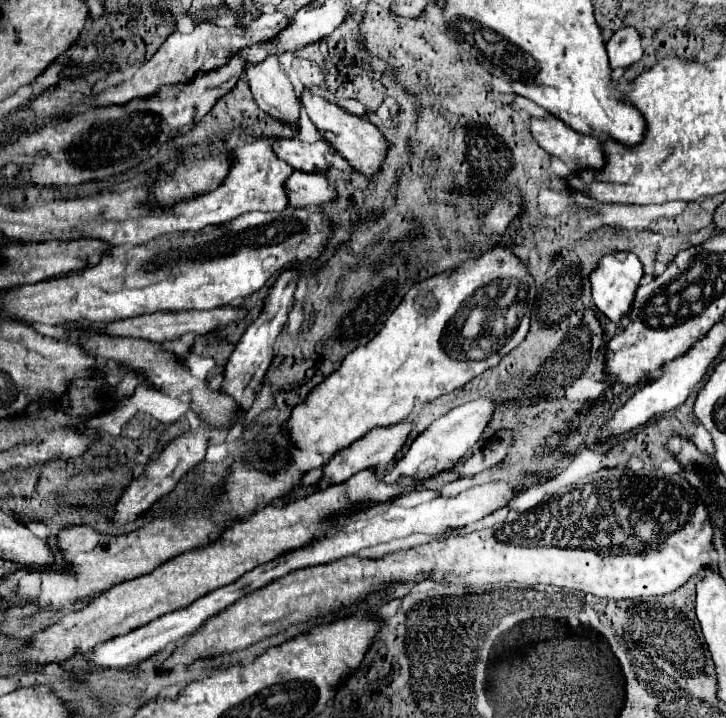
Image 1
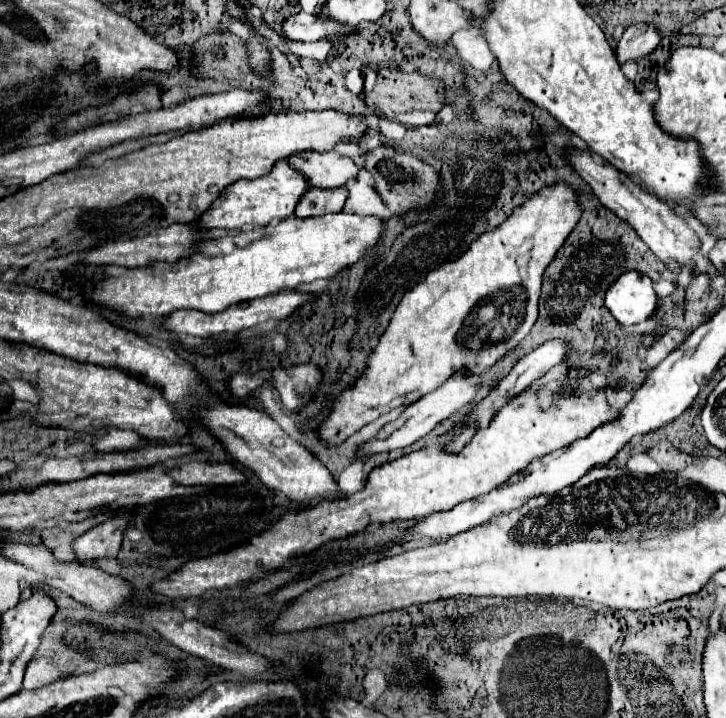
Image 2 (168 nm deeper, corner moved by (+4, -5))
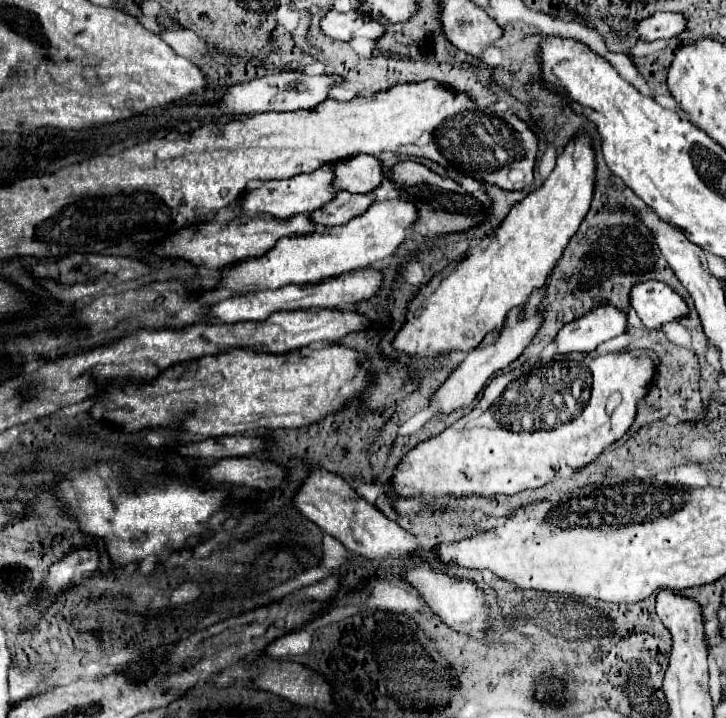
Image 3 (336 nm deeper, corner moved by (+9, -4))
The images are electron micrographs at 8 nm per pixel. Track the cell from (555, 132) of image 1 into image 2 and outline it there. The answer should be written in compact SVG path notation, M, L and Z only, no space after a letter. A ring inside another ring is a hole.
M570 149L570 163L578 171L578 175L584 177L594 189L594 195L600 199L600 203L614 211L622 221L632 225L632 229L642 237L642 241L652 249L658 259L676 261L680 267L690 267L692 275L710 271L710 259L700 253L700 241L696 233L668 205L664 205L652 193L644 191L640 185L636 185L630 177L626 177L612 165L596 163L588 149Z

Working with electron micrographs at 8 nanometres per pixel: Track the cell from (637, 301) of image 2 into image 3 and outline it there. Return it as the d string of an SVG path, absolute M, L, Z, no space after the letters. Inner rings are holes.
M657 280L635 284L629 290L629 304L647 328L659 328L663 322L679 320L687 314L683 298Z

